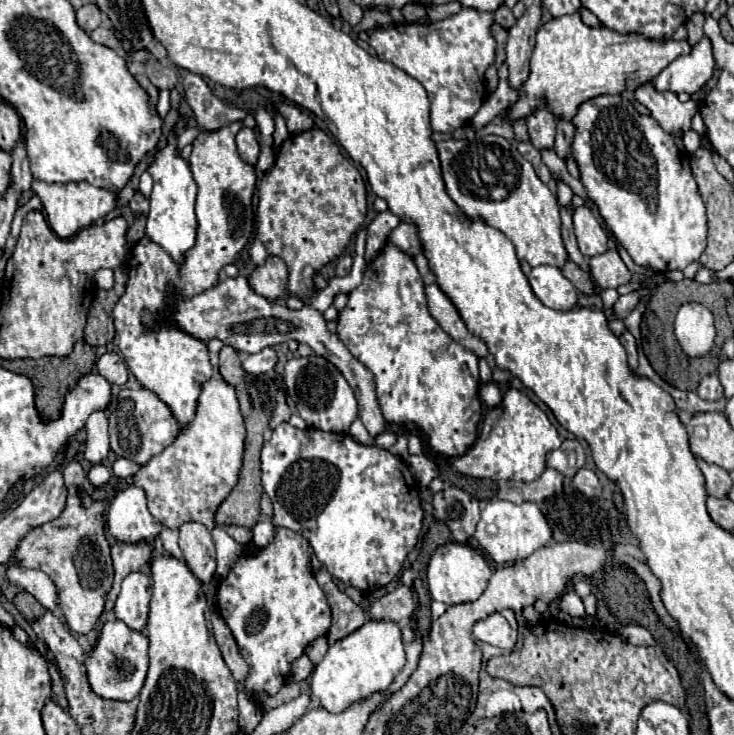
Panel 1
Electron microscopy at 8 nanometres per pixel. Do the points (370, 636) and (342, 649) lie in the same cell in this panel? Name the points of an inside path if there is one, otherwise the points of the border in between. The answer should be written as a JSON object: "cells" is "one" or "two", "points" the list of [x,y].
{"cells":"one","points":[[342,654]]}

